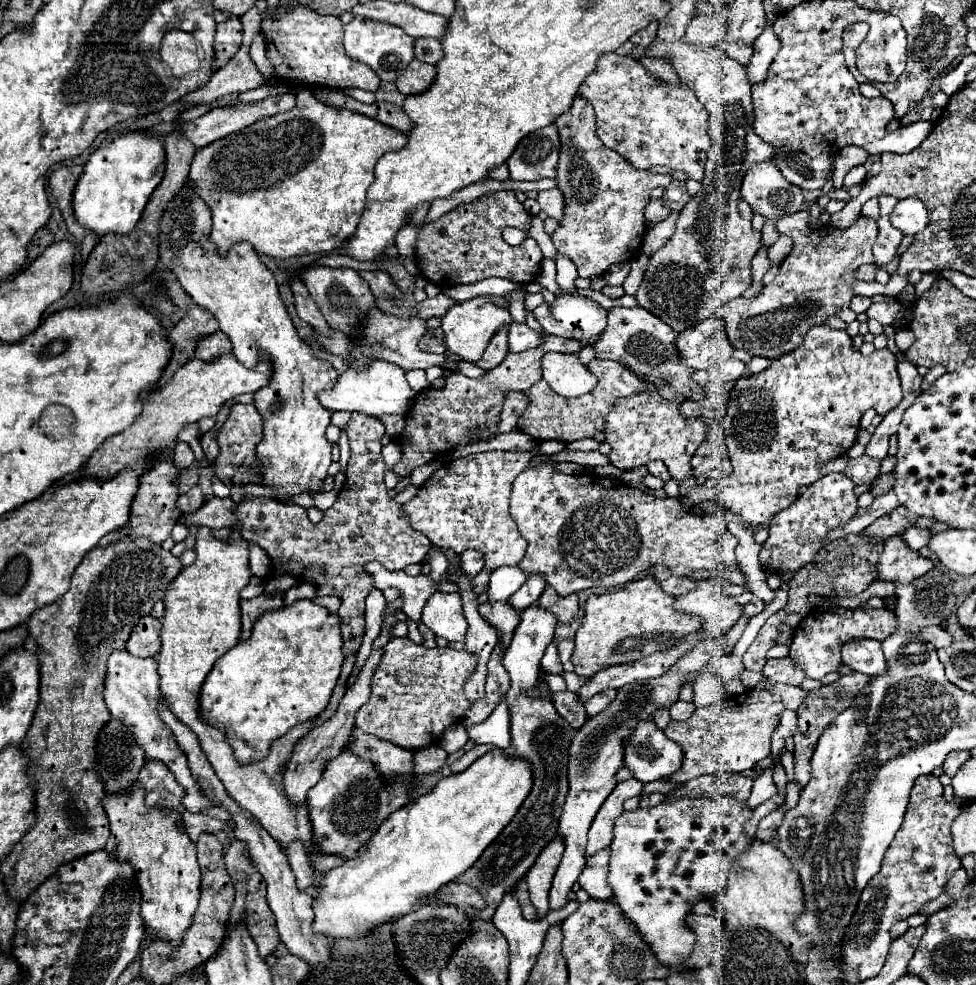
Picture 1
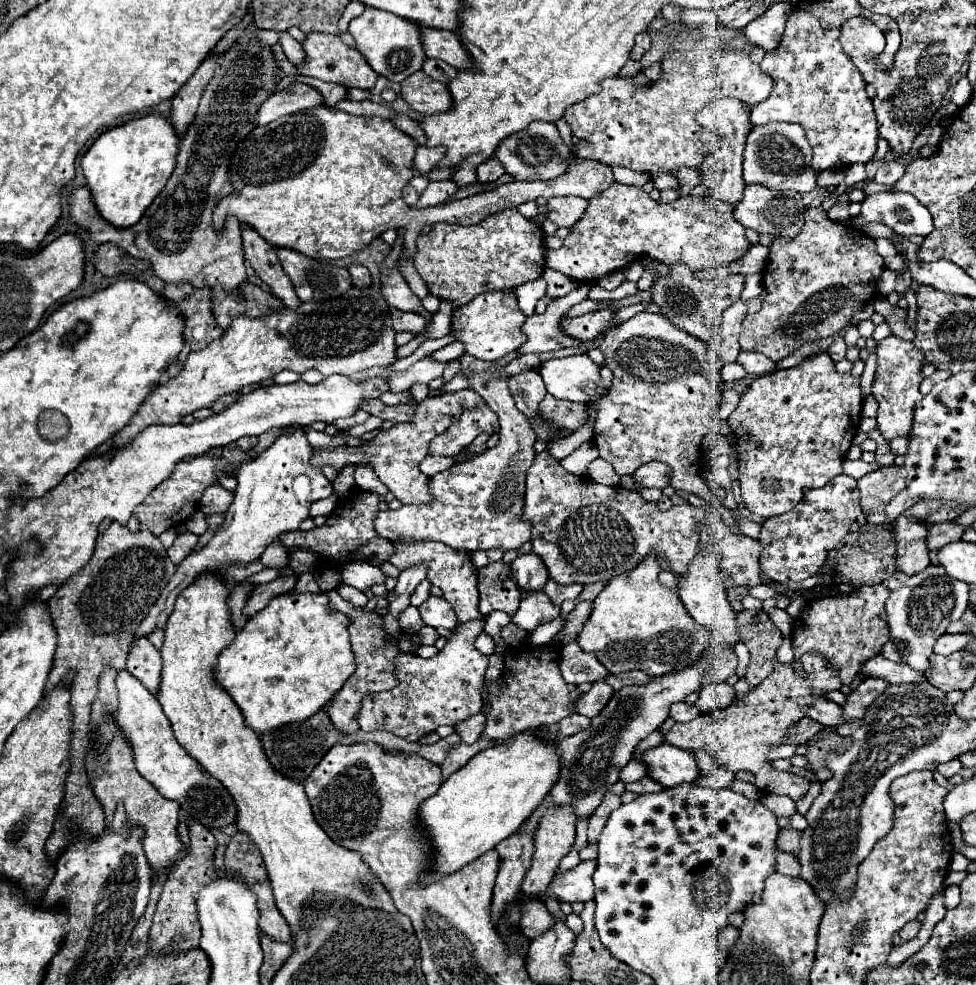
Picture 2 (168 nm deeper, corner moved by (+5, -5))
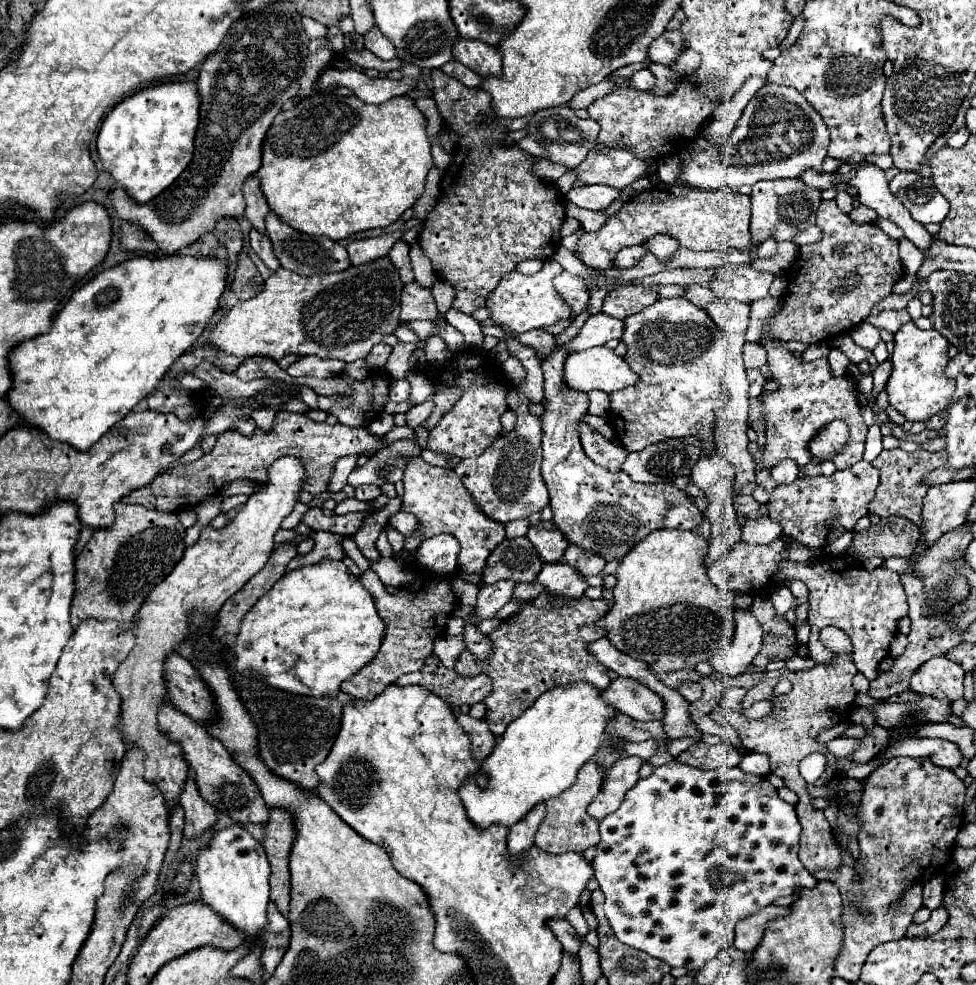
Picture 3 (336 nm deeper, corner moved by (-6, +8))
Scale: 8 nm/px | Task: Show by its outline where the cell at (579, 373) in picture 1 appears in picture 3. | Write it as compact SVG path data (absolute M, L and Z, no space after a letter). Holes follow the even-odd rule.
M607 346L571 352L565 358L565 382L583 392L601 390L611 394L633 386L637 380L639 376L629 368L625 358Z

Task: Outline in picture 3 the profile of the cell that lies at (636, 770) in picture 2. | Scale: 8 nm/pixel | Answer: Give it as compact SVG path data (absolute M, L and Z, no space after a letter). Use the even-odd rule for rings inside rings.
M679 738L679 740L673 740L673 742L669 742L669 754L673 756L673 758L677 758L681 752L685 752L691 744L694 744L697 740L693 738Z

